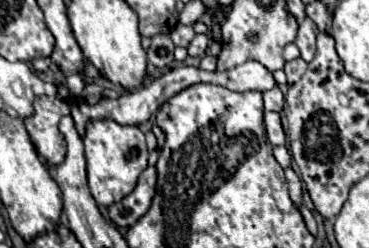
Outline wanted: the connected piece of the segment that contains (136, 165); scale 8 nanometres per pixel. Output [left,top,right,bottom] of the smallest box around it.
[82,120,148,206]

